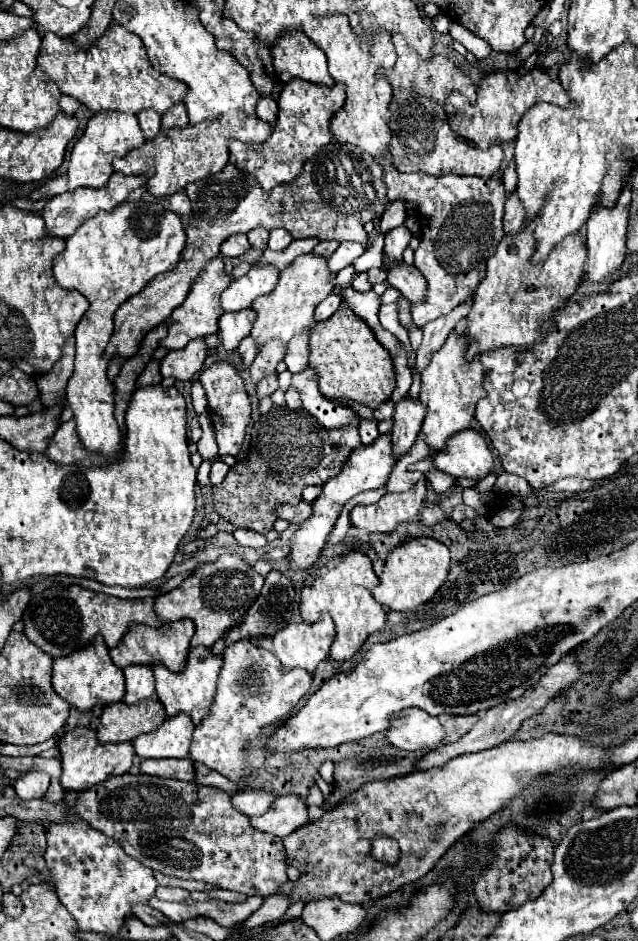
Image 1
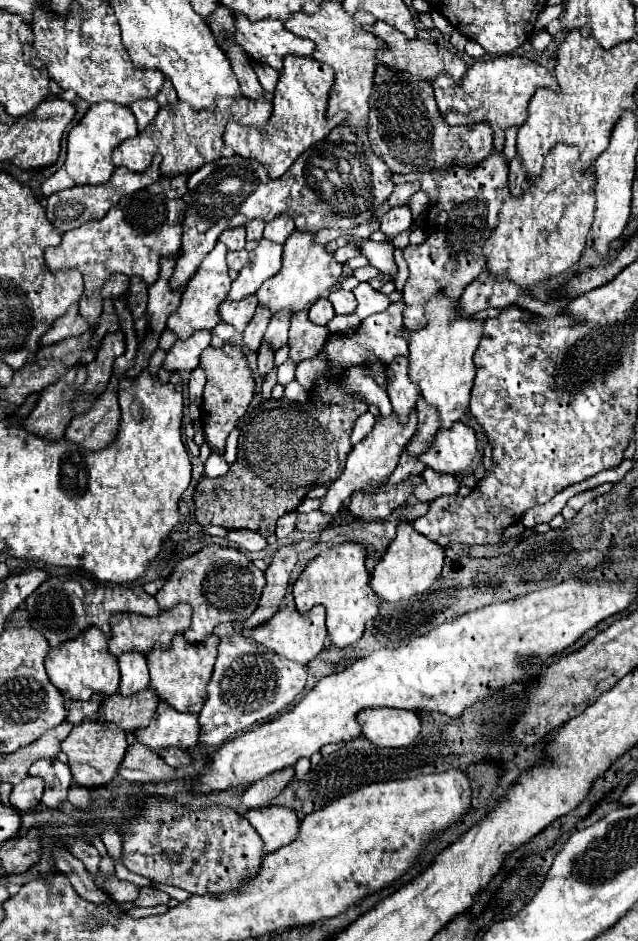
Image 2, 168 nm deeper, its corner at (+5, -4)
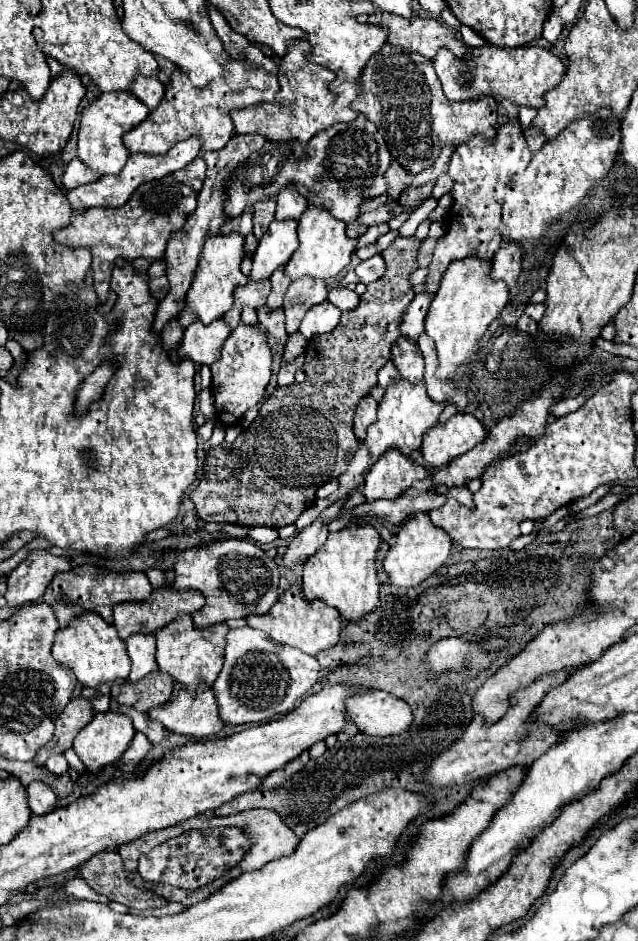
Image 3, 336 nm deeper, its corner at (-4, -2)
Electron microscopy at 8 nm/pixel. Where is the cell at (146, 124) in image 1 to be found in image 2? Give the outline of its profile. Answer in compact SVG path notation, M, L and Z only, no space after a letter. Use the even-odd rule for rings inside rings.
M140 98L140 100L134 100L134 102L130 102L130 110L134 112L134 116L136 116L136 120L138 120L138 130L142 132L150 122L152 122L152 118L156 116L156 112L158 112L158 102L154 100L154 98Z

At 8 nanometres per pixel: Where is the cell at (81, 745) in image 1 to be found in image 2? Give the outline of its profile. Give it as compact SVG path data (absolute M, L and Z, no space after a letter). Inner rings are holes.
M84 720L82 724L74 726L70 736L62 742L62 752L68 756L72 778L76 784L84 788L94 788L110 782L118 772L118 766L124 758L126 748L128 748L128 742L126 742L124 730L118 730L118 726L104 726L92 720Z

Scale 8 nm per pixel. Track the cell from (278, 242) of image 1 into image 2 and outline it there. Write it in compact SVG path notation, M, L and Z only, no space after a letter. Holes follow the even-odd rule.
M280 214L278 218L270 220L266 224L266 230L264 230L264 238L276 242L276 244L284 244L288 240L288 236L294 232L294 220L288 216L288 214Z

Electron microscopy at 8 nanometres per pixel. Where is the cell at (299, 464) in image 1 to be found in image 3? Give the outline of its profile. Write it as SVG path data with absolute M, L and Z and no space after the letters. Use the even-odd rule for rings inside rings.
M397 236L395 242L381 254L387 264L385 276L367 286L361 296L361 304L351 312L343 312L341 322L331 332L309 340L305 350L305 382L277 388L261 404L259 416L237 436L229 450L223 450L223 444L209 450L203 462L201 480L191 492L191 500L201 520L229 522L249 528L267 526L277 530L293 524L297 516L315 502L317 488L321 488L327 480L339 478L347 470L349 460L359 450L359 440L353 434L357 404L377 386L377 372L391 358L391 346L399 338L399 316L403 316L403 308L407 308L409 300L415 296L409 284L409 274L415 272L419 244L421 242L415 238Z

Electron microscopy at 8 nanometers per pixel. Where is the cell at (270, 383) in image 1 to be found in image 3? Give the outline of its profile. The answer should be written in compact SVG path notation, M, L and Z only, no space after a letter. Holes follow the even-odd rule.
M263 306L263 308L257 308L257 314L259 314L259 324L267 330L267 334L275 336L277 342L287 344L289 334L285 332L285 316L283 316L283 310L281 308L271 310L271 308Z

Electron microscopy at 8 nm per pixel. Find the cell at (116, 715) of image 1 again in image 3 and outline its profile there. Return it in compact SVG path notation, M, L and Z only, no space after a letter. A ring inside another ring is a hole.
M155 670L151 672L151 676L145 676L139 682L125 682L119 690L117 702L121 706L131 706L137 712L147 714L151 708L157 708L161 704L165 704L171 698L173 692L173 680Z

